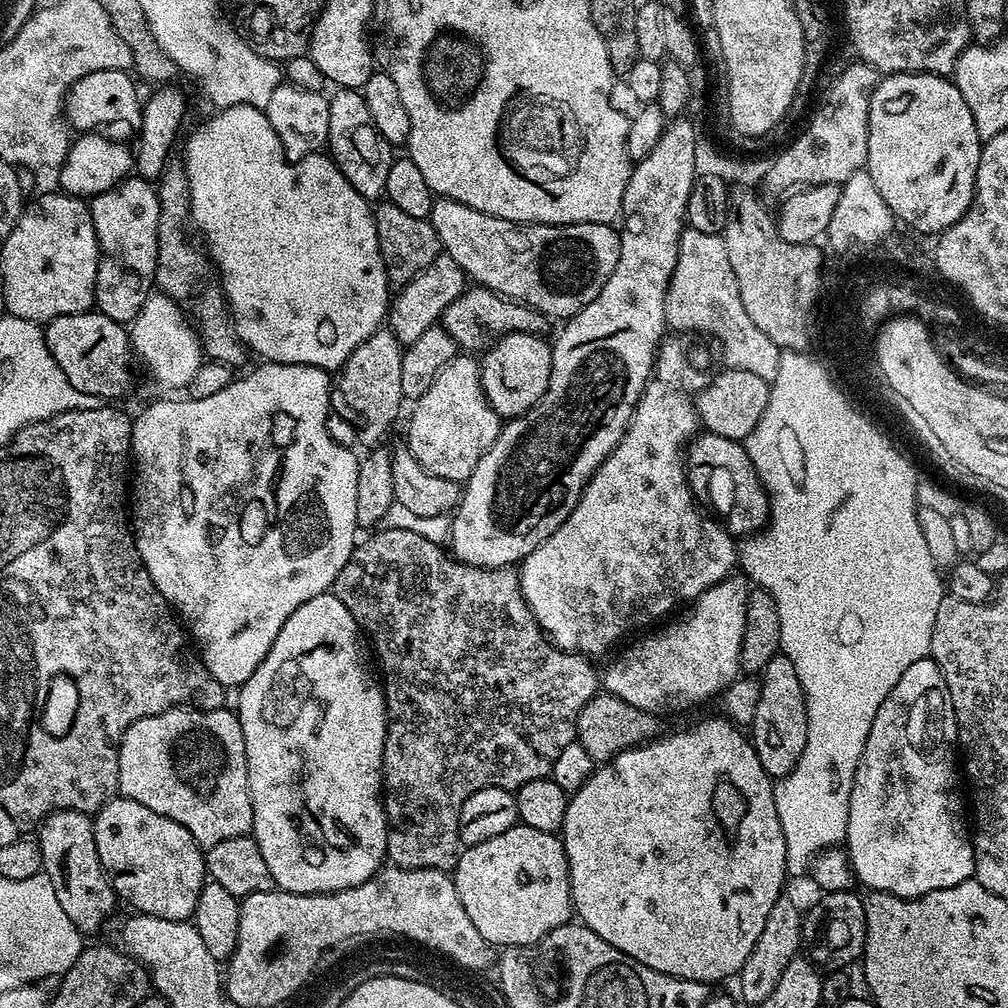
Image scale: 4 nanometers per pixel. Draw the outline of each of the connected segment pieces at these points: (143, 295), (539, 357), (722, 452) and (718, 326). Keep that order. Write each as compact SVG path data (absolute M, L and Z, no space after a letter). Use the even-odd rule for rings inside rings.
M132 174L90 200L100 247L95 307L121 322L131 322L154 292L160 213L156 190L157 185L153 181Z
M509 332L488 353L483 353L480 381L490 406L501 418L523 416L546 394L552 369L552 345L535 332Z
M709 431L697 435L686 449L686 471L692 495L705 509L713 508L708 510L714 513L715 519L727 528L733 538L747 538L759 532L768 523L768 491L758 478L758 470L754 462L750 462L750 454L744 449L741 441L722 438Z
M688 228L680 236L678 262L668 284L667 322L672 330L694 330L716 336L727 367L749 370L769 384L777 377L782 350L751 321L727 257L723 235Z

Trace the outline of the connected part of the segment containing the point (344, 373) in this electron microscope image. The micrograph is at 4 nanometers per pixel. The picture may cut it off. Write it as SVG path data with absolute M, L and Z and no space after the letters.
M381 326L377 332L370 334L366 342L362 342L346 358L346 362L335 373L334 379L330 384L330 408L333 413L336 412L348 424L353 424L360 431L360 440L367 446L376 446L381 443L380 440L388 432L388 427L396 420L396 415L400 412L400 404L405 403L402 394L402 358L404 357L404 348L400 339L391 327Z

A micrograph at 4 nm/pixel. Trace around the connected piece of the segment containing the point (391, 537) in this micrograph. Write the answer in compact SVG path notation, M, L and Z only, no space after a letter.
M383 527L383 528L382 528L382 529L381 529L381 530L376 530L376 531L373 531L373 532L372 532L372 533L371 533L371 535L369 535L369 536L372 536L372 537L370 537L370 538L369 538L369 540L364 540L364 539L361 539L361 540L360 540L360 541L359 541L359 543L357 543L357 545L356 545L356 549L354 549L354 550L353 550L353 551L352 551L352 553L351 553L351 554L350 554L350 558L349 558L349 559L348 559L348 561L347 561L347 562L346 562L346 566L342 566L342 570L338 570L338 578L337 578L337 579L336 579L336 581L335 581L335 582L333 582L333 583L332 583L332 586L331 586L331 589L330 589L330 592L331 592L331 595L334 595L334 596L336 596L336 597L337 597L337 598L338 598L338 602L342 602L342 606L346 606L346 610L350 610L350 614L351 614L351 615L352 615L352 617L353 617L353 618L354 618L354 619L356 619L356 625L358 625L358 627L359 627L359 628L360 628L360 630L361 630L361 633L364 633L364 634L366 634L366 636L367 636L367 639L368 639L368 636L369 636L369 638L370 638L370 639L372 639L372 648L373 648L373 650L374 650L374 651L376 651L376 656L377 656L377 658L378 658L378 659L380 659L380 668L381 668L381 669L380 669L380 668L379 668L379 671L380 671L380 672L381 672L381 673L382 673L382 687L383 687L383 690L384 690L384 704L385 704L385 705L386 705L386 707L388 707L388 727L387 727L387 728L386 728L386 730L385 730L385 748L384 748L384 768L383 768L383 793L382 793L382 795L383 795L383 802L384 802L384 814L385 814L385 816L387 816L387 818L388 818L388 855L387 855L387 859L388 859L388 860L389 860L389 861L391 861L391 863L392 863L392 864L393 864L393 865L395 865L395 867L397 867L397 868L413 868L413 869L414 869L414 870L438 870L438 871L439 871L439 872L447 872L447 873L451 873L451 872L452 872L452 871L453 871L453 869L455 869L455 867L456 867L456 863L457 863L457 862L459 862L459 860L460 860L460 853L461 853L461 851L462 851L462 845L461 845L461 843L460 843L460 811L461 811L461 810L462 810L462 806L463 806L463 805L464 805L464 803L465 803L465 802L466 802L466 798L470 798L470 794L474 794L474 793L475 793L475 792L477 792L477 791L478 791L478 790L482 790L482 789L483 789L483 788L507 788L507 789L509 789L509 790L515 790L515 789L517 789L517 788L521 788L521 787L522 787L522 785L524 785L524 784L525 784L525 783L526 783L526 782L534 782L534 781L535 781L535 780L543 780L543 779L545 779L545 778L548 778L548 777L551 777L551 775L552 775L552 767L553 767L553 766L554 766L554 762L558 762L558 754L562 754L562 750L566 750L566 746L570 746L570 745L571 745L571 744L572 744L572 743L573 743L573 742L574 742L574 741L575 741L575 740L576 740L576 719L577 719L577 718L578 718L578 714L579 714L579 713L580 713L580 711L581 711L581 710L582 710L582 708L583 708L583 707L584 707L584 706L586 706L586 702L590 702L590 701L591 701L591 700L592 700L592 699L593 699L593 698L595 698L595 696L596 696L596 695L598 695L598 689L599 689L599 688L600 688L600 687L601 687L601 684L602 684L602 680L601 680L601 677L600 677L600 676L599 676L599 675L598 675L598 670L597 670L597 674L596 674L596 668L595 668L595 666L594 666L594 665L592 665L592 664L595 664L595 663L593 663L593 661L592 661L592 660L591 660L591 659L589 659L589 657L586 657L586 656L582 656L582 655L580 655L580 653L579 653L579 652L563 652L563 651L562 651L562 650L561 650L561 649L560 649L560 648L557 648L557 647L556 647L556 645L555 645L555 644L553 644L553 643L551 643L551 642L550 642L550 640L549 640L549 637L548 637L548 636L547 636L547 635L545 635L545 633L543 633L543 632L541 632L541 630L540 630L540 625L539 625L539 624L537 624L537 623L536 623L536 619L534 619L534 617L533 617L533 616L532 616L532 611L530 611L530 609L529 609L529 608L528 608L528 604L527 604L527 602L526 602L526 601L525 601L525 600L524 600L524 596L523 596L523 595L522 595L522 594L521 594L521 592L520 592L520 573L519 573L519 571L517 571L517 569L516 569L516 568L515 568L515 567L512 567L512 566L509 566L509 567L507 567L507 568L479 568L479 567L478 567L478 566L470 566L470 565L469 565L469 564L463 564L463 563L462 563L462 562L461 562L461 560L458 560L458 559L455 559L455 558L453 558L453 557L452 557L452 556L451 556L451 555L449 555L449 553L448 553L448 552L447 552L447 551L445 551L445 549L444 549L444 548L443 548L443 547L441 547L441 545L439 545L439 544L435 544L435 543L434 543L434 542L430 542L430 541L429 541L429 540L427 540L427 539L426 539L426 538L422 538L422 534L414 534L414 532L413 532L413 531L412 531L412 530L394 530L394 529L393 529L393 528L385 528L385 527Z

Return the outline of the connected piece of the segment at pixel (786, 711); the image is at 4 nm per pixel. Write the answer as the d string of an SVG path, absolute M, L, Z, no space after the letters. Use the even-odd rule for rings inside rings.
M782 654L770 658L764 671L759 673L758 679L762 695L758 698L758 711L754 713L750 725L750 739L758 754L758 762L762 762L762 770L766 770L768 775L773 778L779 778L790 774L790 770L794 770L798 758L802 758L802 750L806 750L808 715L806 714L804 691L802 690L802 682L798 682L798 674L794 670L794 665L790 663L790 658L786 658Z

